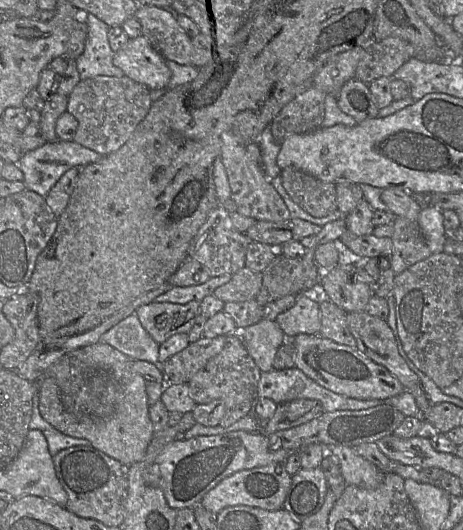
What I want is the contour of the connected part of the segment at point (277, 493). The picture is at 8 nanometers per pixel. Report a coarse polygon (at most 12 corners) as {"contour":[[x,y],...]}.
{"contour":[[283,463],[222,480],[200,505],[283,508],[291,476]]}

